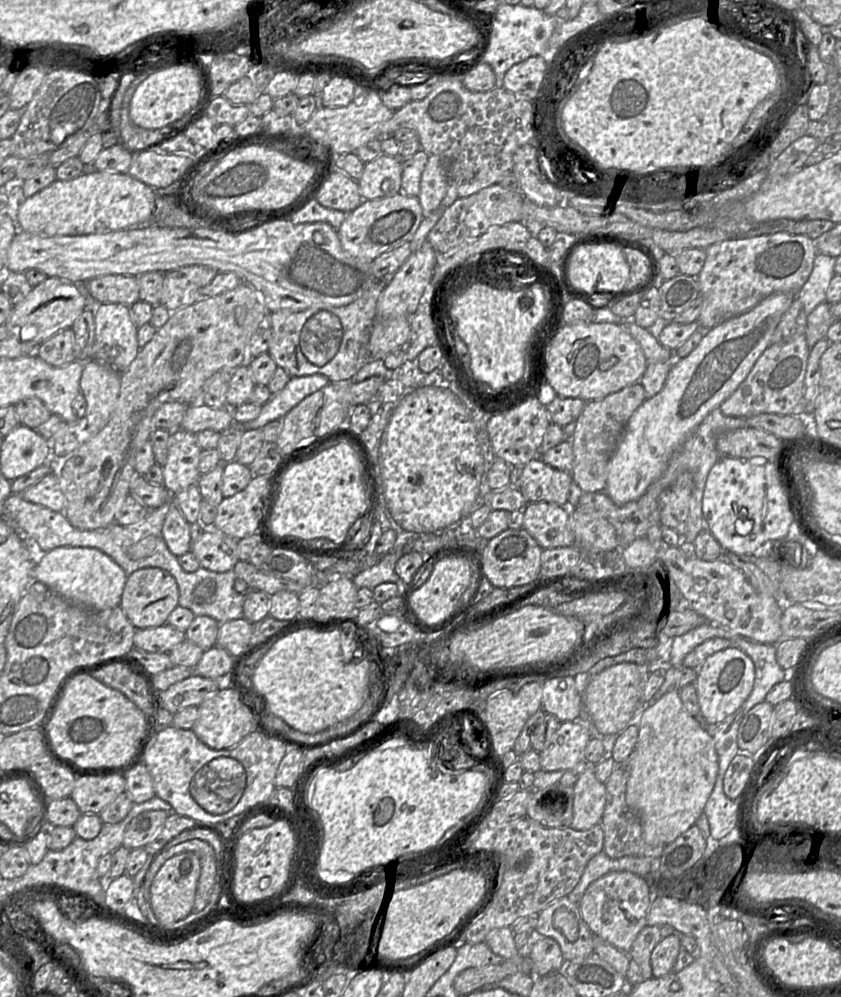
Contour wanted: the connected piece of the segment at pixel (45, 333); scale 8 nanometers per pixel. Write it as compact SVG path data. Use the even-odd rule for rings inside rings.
M47 277L42 283L33 287L22 302L13 307L5 325L21 342L34 343L39 346L58 332L71 328L86 308L88 308L88 295L84 291L84 284L76 285L60 278Z

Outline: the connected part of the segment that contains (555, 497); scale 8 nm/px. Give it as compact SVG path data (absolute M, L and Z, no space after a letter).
M536 457L523 467L520 491L528 503L548 502L560 506L567 506L572 481L570 472L555 469L544 463L540 457Z

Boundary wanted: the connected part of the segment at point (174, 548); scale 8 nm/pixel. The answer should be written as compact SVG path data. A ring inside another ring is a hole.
M173 506L165 518L162 536L169 550L177 557L191 551L190 526L178 508Z

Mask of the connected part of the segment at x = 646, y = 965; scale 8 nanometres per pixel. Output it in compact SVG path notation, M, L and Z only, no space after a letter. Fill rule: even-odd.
M669 924L646 925L636 937L629 953L630 959L635 960L640 969L643 980L653 978L650 956L654 947L667 936L675 933Z

